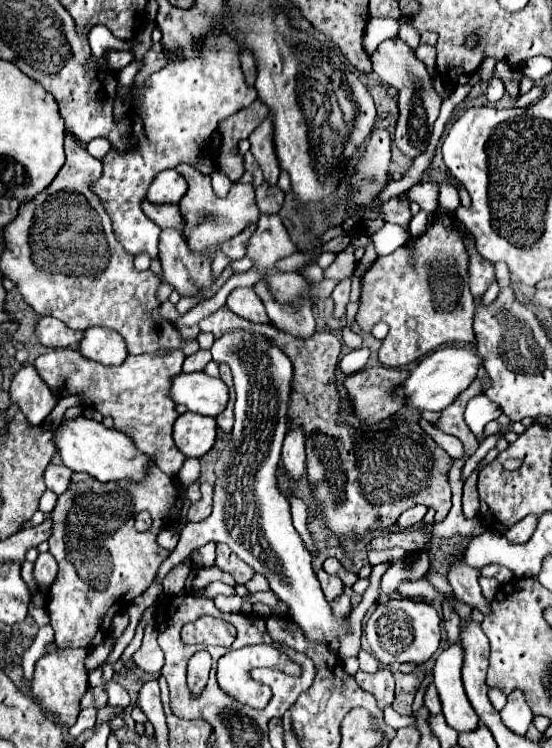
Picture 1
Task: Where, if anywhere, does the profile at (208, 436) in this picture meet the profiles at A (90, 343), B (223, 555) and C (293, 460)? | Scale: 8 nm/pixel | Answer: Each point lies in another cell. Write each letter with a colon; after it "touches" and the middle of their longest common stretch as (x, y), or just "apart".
A: apart
B: apart
C: apart

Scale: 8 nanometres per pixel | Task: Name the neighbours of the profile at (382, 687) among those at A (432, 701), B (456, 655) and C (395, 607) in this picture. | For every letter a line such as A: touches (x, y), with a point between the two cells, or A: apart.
A: apart
B: apart
C: touches (386, 665)

